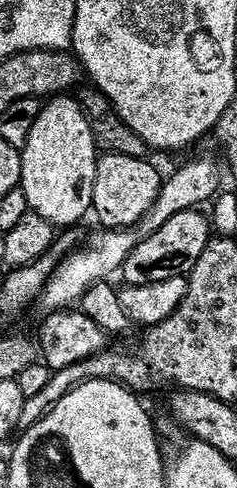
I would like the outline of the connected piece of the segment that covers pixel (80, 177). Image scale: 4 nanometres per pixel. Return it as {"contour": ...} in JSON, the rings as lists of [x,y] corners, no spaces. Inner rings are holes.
{"contour":[[[60,95],[50,98],[44,104],[41,115],[37,115],[37,123],[33,127],[29,139],[22,147],[23,155],[23,193],[27,196],[28,210],[56,227],[75,227],[86,213],[93,209],[93,187],[97,179],[97,163],[101,156],[95,147],[93,131],[87,118],[86,108],[74,96]]]}

